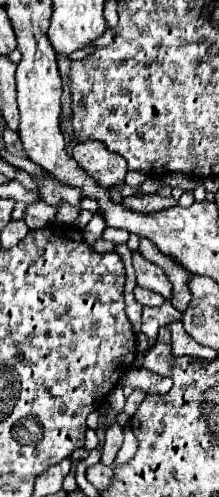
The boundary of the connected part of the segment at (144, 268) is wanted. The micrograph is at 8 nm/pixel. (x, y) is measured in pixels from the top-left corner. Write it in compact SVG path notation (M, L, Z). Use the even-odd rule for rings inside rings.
M132 251L132 261L134 261L134 269L136 269L136 283L140 287L152 289L156 293L160 293L164 299L170 299L170 281L164 275L164 271L154 265L152 261L144 259L144 255L140 251Z

